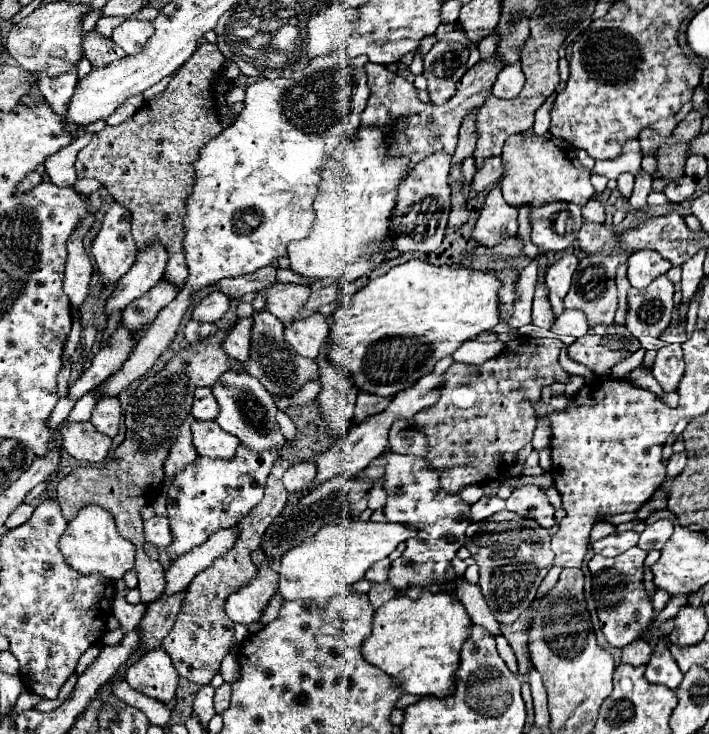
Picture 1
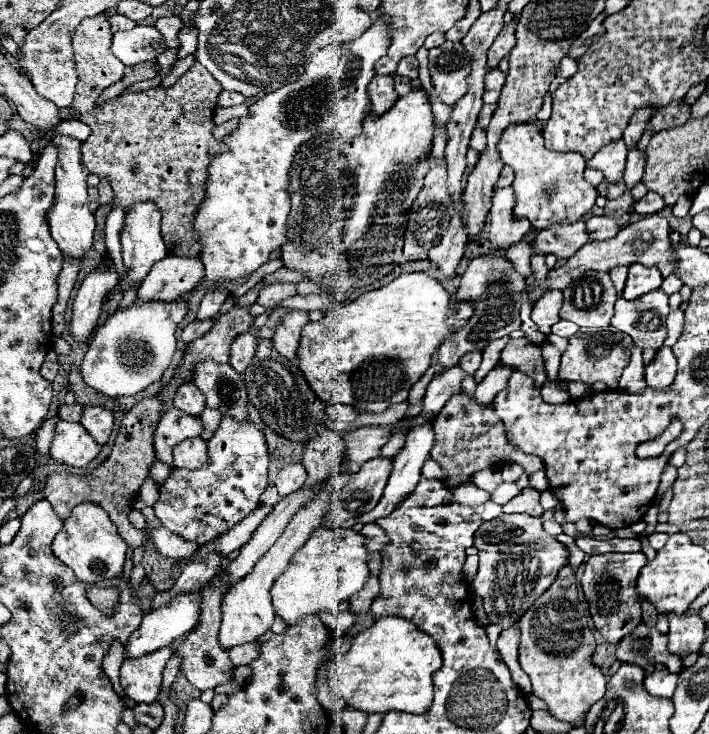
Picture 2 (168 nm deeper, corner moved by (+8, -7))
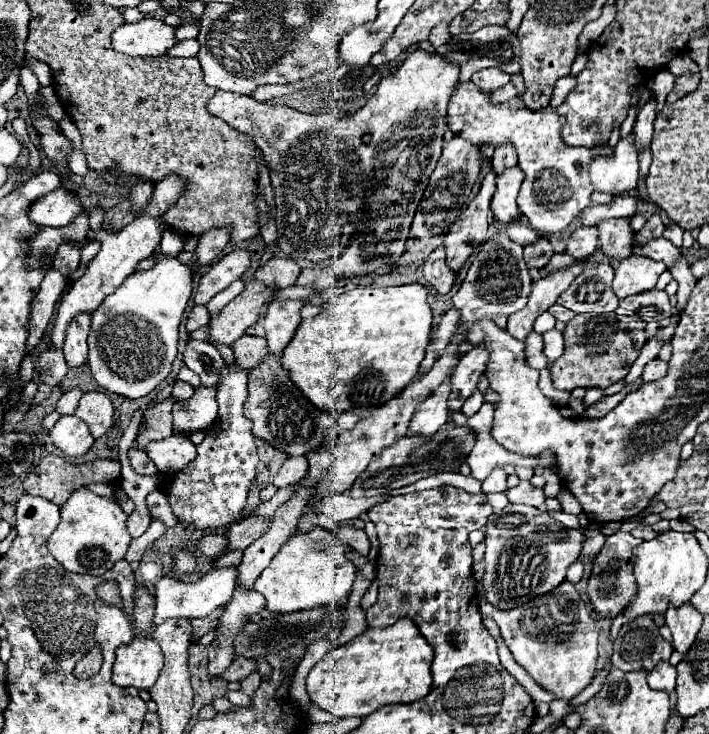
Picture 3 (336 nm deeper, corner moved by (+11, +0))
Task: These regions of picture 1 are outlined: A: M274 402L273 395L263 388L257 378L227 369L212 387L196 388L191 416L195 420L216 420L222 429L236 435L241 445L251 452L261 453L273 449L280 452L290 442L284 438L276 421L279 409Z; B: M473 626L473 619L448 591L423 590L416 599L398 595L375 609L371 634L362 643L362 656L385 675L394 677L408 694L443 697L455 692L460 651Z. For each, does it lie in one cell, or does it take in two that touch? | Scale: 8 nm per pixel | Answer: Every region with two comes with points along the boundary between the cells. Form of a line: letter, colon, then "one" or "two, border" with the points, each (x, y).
A: two, border (211, 387), (211, 392), (219, 406), (216, 419)
B: one

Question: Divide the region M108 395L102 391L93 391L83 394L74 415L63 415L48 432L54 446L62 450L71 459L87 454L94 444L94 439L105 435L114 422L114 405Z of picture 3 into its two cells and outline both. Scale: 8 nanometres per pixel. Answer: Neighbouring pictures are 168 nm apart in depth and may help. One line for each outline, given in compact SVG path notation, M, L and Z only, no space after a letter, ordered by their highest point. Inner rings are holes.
M102 391L83 394L74 415L83 420L94 439L105 435L114 422L114 405L108 395Z
M75 415L61 416L48 435L54 446L71 459L83 457L94 444L89 427Z

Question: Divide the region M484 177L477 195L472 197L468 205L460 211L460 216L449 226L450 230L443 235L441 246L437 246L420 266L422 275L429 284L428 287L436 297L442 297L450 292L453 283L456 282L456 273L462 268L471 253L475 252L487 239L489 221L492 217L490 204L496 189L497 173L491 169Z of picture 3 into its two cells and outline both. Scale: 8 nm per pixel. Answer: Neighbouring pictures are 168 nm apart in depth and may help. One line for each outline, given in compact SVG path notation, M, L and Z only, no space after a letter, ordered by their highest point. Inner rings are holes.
M493 169L485 174L477 195L460 211L460 216L443 235L446 259L451 271L458 272L487 239L491 219L490 204L496 189L497 173Z
M444 245L437 246L427 259L423 260L421 272L428 287L436 297L442 297L449 293L455 281L456 272L451 271L446 259Z

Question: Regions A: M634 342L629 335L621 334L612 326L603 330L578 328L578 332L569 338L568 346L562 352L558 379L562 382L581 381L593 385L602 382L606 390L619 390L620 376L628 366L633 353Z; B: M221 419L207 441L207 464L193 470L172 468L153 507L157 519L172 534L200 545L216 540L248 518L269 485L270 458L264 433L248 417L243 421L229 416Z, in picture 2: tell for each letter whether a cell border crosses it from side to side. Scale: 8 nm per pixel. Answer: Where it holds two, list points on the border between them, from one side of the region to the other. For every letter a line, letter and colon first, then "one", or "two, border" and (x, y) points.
A: one
B: one

